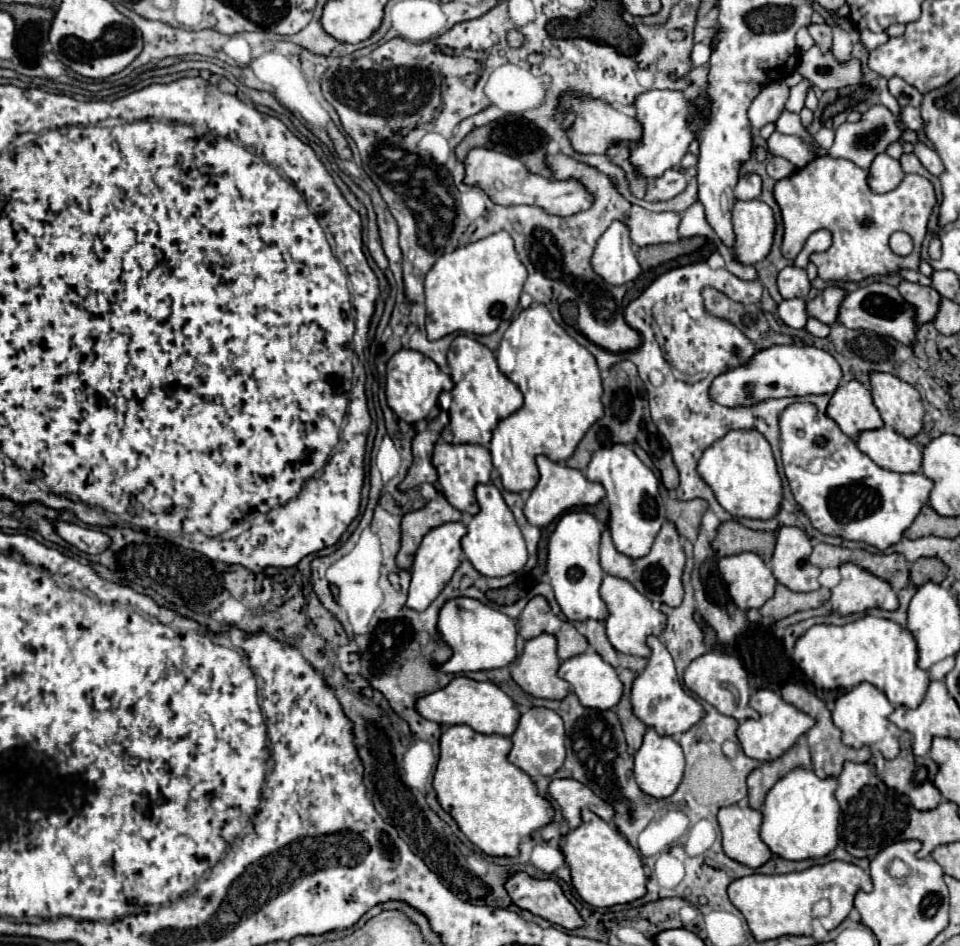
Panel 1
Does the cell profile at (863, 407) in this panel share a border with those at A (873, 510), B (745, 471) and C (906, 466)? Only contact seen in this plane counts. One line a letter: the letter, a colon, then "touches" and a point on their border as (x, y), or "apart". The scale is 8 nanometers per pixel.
A: touches (839, 427)
B: apart
C: touches (867, 430)

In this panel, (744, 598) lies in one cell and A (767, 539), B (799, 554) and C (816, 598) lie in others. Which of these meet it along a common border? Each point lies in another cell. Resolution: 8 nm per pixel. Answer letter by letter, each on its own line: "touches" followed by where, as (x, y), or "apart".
A: touches (744, 551)
B: touches (772, 573)
C: touches (770, 597)

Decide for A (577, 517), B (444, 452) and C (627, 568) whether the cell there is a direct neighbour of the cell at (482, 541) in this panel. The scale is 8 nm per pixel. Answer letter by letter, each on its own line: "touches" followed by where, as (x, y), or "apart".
A: apart
B: touches (476, 497)
C: apart

